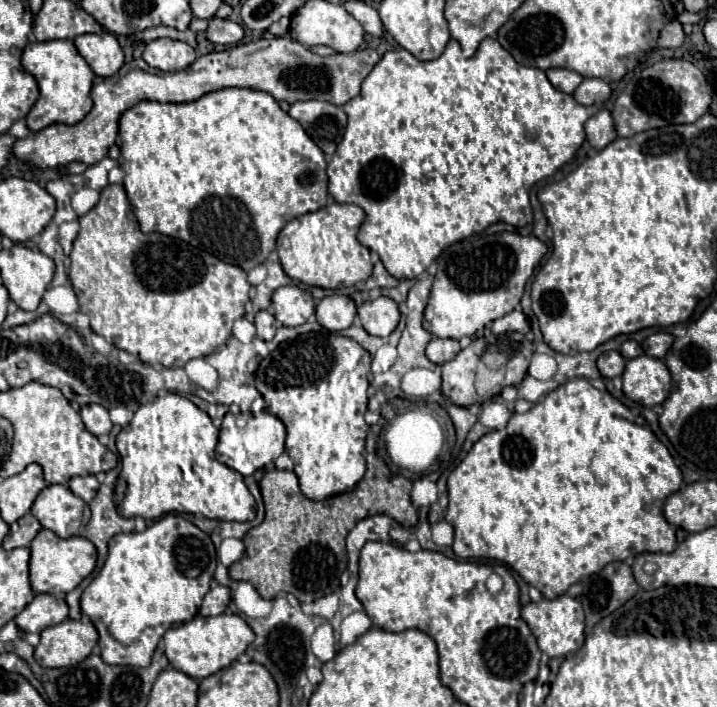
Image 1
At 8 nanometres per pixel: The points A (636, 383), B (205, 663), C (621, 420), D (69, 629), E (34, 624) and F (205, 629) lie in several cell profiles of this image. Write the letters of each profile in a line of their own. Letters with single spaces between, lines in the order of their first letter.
A
B F
C
D
E

